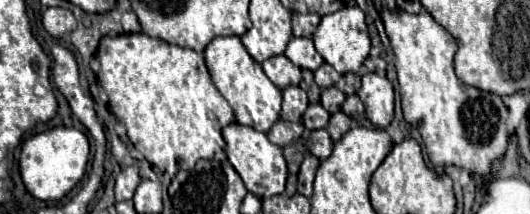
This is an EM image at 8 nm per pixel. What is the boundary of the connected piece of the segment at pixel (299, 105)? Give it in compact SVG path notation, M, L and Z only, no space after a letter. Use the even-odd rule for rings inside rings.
M288 87L282 91L284 93L284 101L282 101L282 119L284 121L292 121L292 123L300 123L302 115L308 107L308 97L306 91L302 91L300 87Z

